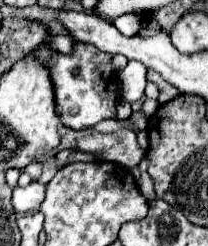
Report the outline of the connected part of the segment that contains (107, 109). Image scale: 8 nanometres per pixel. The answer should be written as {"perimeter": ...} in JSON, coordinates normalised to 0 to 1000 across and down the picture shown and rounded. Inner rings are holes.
{"perimeter":[[[361,175],[351,215],[255,215],[216,191],[168,207],[168,232],[245,289],[245,337],[264,346],[264,427],[284,484],[341,524],[428,524],[495,484],[553,484],[563,427],[563,305],[543,280],[543,224],[476,207],[418,175]]]}

